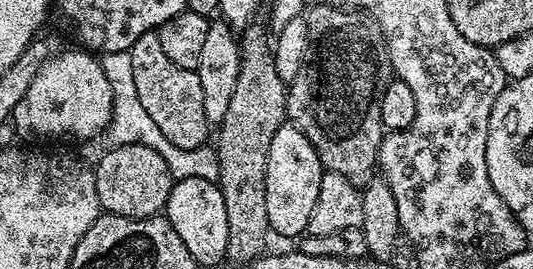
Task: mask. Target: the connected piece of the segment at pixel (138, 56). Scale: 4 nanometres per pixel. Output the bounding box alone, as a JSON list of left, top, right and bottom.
[128,31,212,149]

